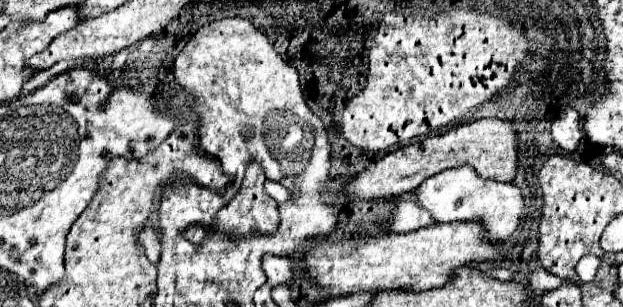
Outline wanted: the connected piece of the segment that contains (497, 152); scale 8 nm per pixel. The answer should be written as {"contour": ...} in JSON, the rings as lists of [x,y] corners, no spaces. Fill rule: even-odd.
{"contour":[[[476,119],[472,123],[460,125],[458,129],[450,129],[442,135],[426,137],[418,143],[400,147],[380,161],[372,163],[368,169],[360,171],[358,177],[344,189],[350,193],[350,199],[378,199],[390,195],[402,195],[406,191],[414,191],[424,179],[458,165],[472,165],[482,177],[498,179],[498,181],[514,181],[518,171],[518,155],[520,141],[518,131],[514,129],[514,121],[510,119]]]}

